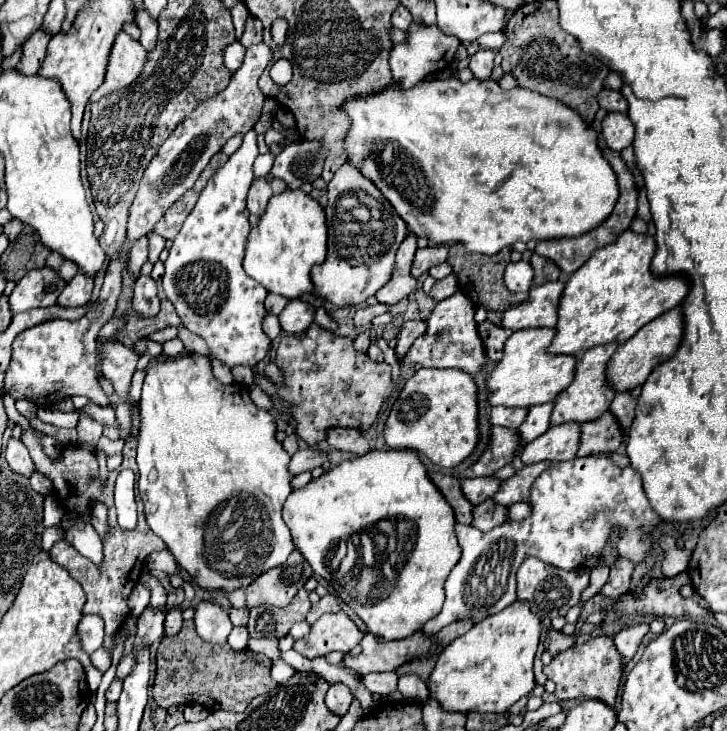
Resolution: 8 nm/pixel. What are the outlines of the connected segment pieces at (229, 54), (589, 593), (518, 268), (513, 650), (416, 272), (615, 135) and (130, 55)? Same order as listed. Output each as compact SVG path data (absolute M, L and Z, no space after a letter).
M233 41L233 45L227 45L227 51L223 51L223 61L225 61L225 67L235 73L241 63L243 63L243 57L245 57L245 47L239 43L239 41Z
M605 567L605 569L597 569L597 571L591 571L591 585L589 585L589 589L585 591L585 595L583 595L585 601L591 599L591 597L595 595L595 591L601 589L601 585L605 585L607 577L609 577L609 567Z
M527 261L509 263L505 269L505 285L513 293L529 293L533 275L535 275L535 271L531 269L531 263L527 263Z
M515 601L507 609L483 619L443 649L429 679L431 697L447 711L505 713L535 687L533 659L541 631L541 619L531 613L525 601Z
M427 245L423 249L417 249L415 253L415 261L411 267L413 277L421 277L421 273L427 273L433 265L445 263L447 261L447 253L449 253L449 245Z
M607 113L607 117L603 119L603 141L609 149L613 151L623 151L625 147L629 147L633 143L635 137L635 127L631 123L631 119L623 113Z
M121 31L111 49L105 83L91 95L91 103L97 103L105 95L131 85L143 71L145 63L147 63L147 51L139 45L139 41L131 39L125 31Z

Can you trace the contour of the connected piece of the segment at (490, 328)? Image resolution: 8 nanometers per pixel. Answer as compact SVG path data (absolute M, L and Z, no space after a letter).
M491 321L479 323L479 333L485 343L485 351L493 363L499 363L499 357L503 357L503 345L511 337L511 329L503 329L501 325L495 325Z

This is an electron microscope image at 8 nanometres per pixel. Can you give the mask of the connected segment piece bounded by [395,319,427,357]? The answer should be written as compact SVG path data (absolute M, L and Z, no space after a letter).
M411 319L411 321L405 321L399 335L397 335L397 347L395 347L395 355L397 357L403 357L407 353L407 349L411 347L411 343L425 333L425 327L427 323L423 319Z

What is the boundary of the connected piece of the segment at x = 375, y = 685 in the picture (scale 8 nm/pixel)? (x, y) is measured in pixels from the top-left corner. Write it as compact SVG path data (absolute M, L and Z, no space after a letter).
M387 671L387 673L369 673L363 677L365 687L371 693L379 693L379 695L391 695L393 691L397 691L397 673L395 671Z

